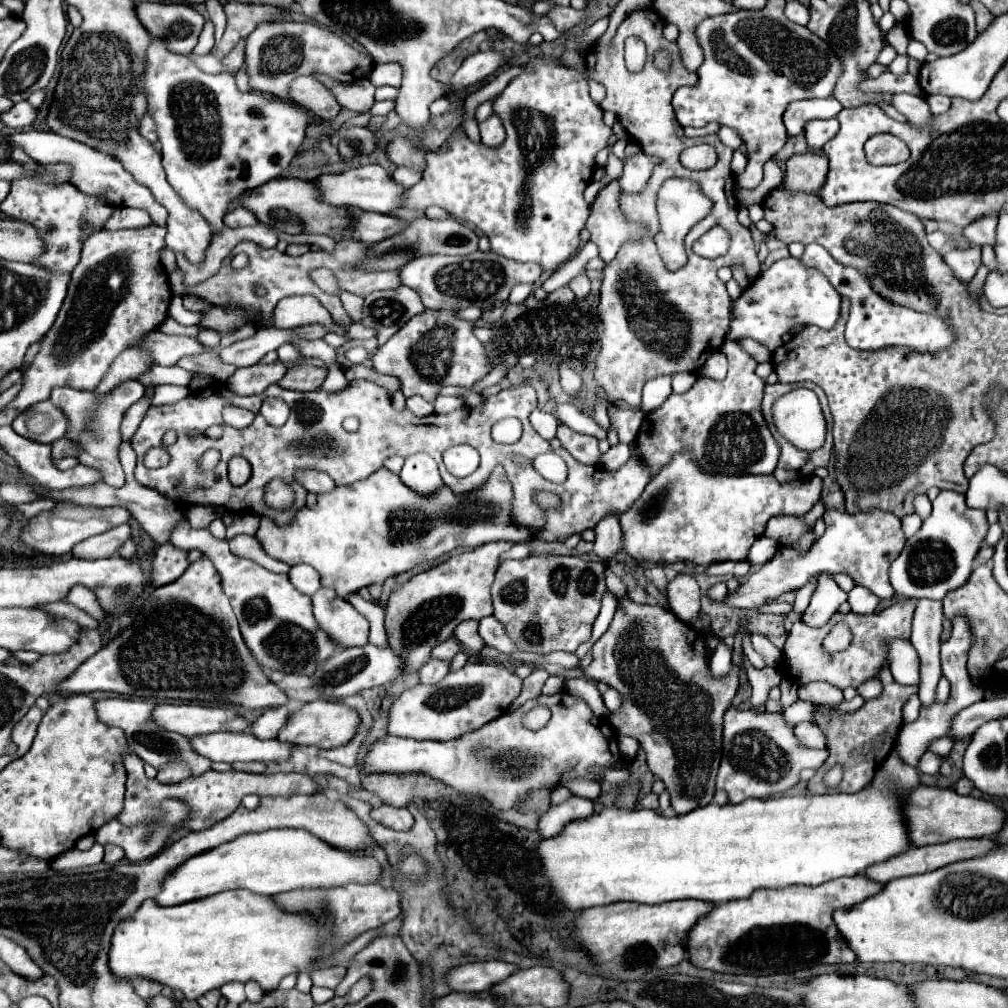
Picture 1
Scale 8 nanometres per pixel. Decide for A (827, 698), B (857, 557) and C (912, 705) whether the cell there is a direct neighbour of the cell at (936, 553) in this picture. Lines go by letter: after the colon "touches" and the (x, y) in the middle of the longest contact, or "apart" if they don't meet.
A: apart
B: touches (890, 565)
C: apart

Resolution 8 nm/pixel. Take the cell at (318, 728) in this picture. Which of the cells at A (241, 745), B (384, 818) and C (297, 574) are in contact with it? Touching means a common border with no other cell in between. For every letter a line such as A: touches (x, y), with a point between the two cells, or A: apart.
A: touches (286, 741)
B: apart
C: apart

